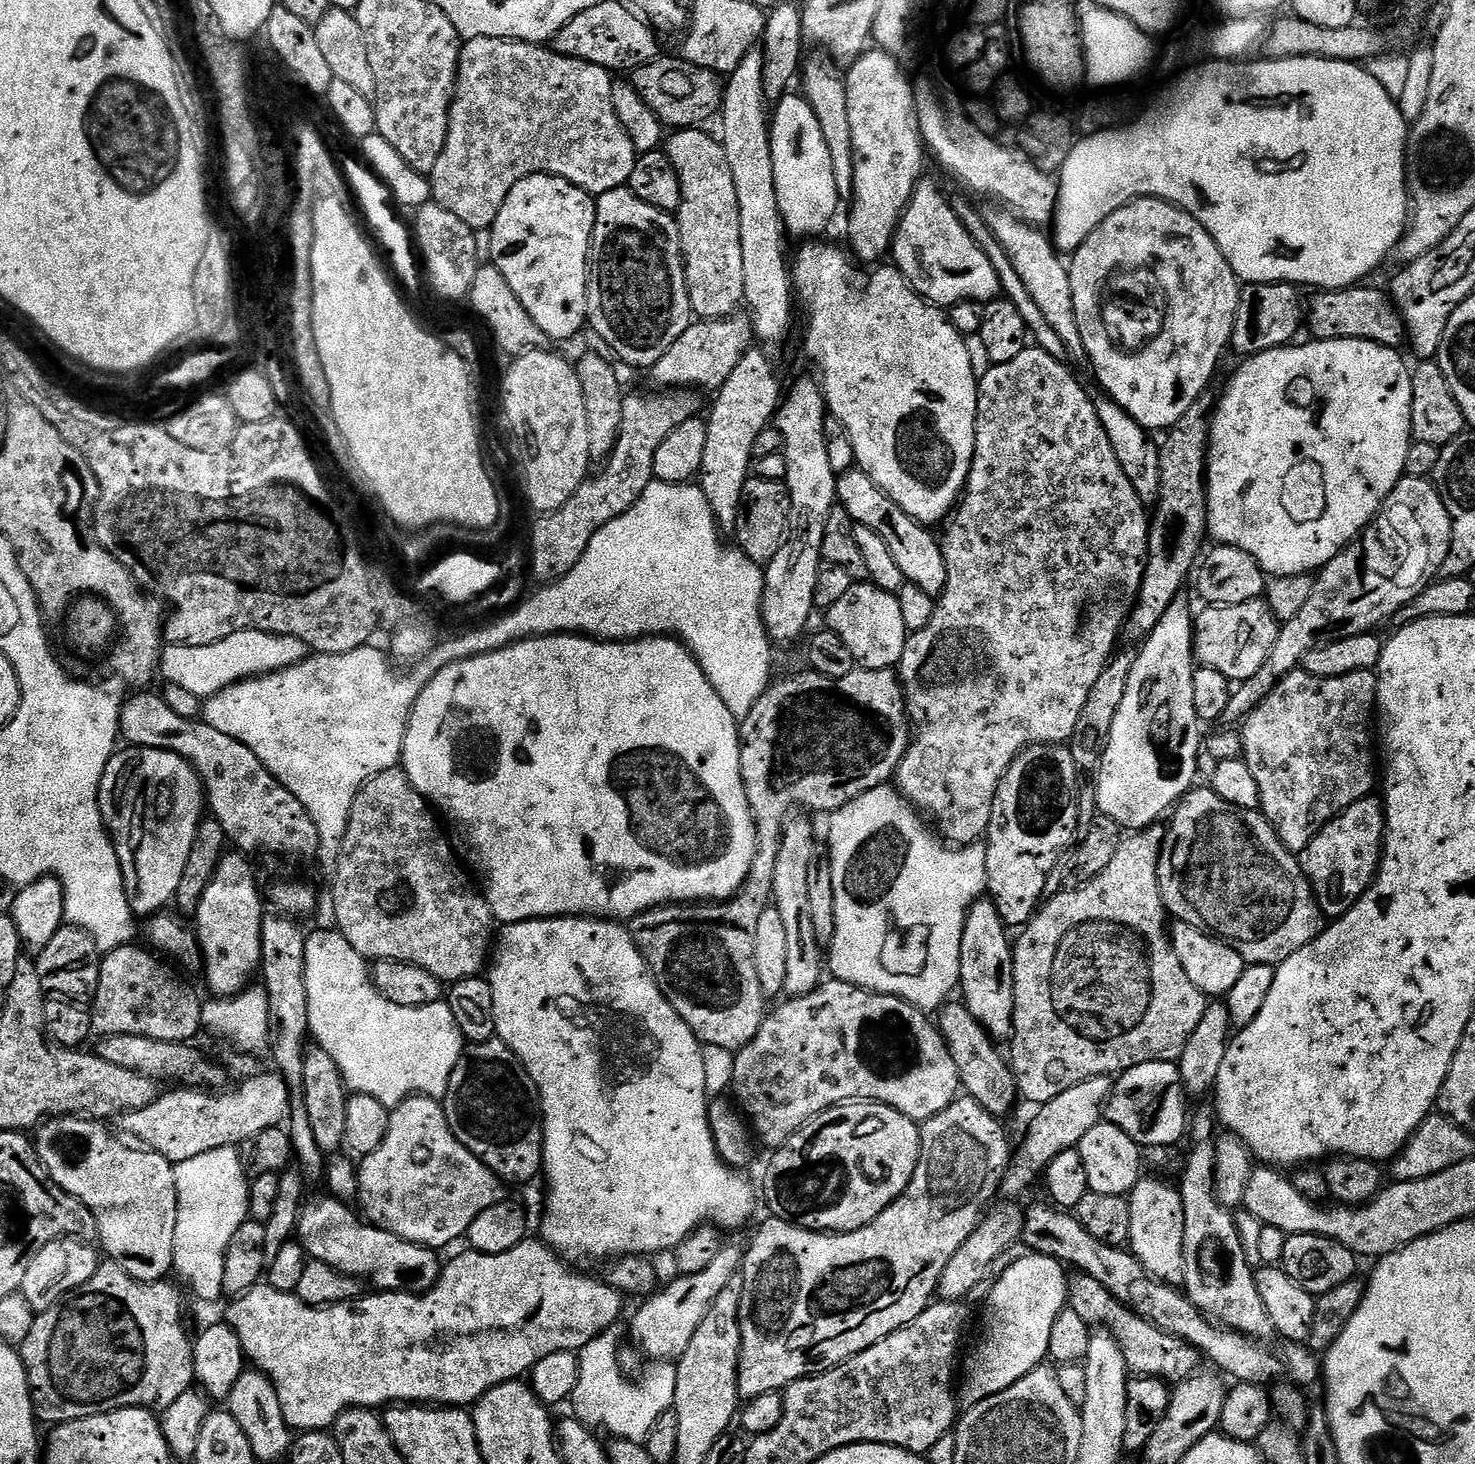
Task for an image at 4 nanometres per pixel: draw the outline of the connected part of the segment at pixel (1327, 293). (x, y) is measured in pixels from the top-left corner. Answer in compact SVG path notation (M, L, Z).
M1353 286L1339 290L1320 290L1310 300L1306 324L1318 340L1369 340L1387 348L1403 349L1406 329L1400 311L1387 291L1379 292L1368 286Z

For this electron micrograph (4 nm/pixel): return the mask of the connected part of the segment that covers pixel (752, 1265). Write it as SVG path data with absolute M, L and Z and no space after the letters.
M957 1098L953 1104L946 1106L942 1114L923 1121L920 1128L920 1164L916 1167L916 1173L904 1194L898 1197L894 1203L874 1222L866 1227L859 1228L853 1232L838 1232L829 1234L827 1232L812 1232L808 1228L799 1228L785 1220L768 1218L768 1221L756 1232L752 1245L746 1248L742 1256L742 1279L744 1289L742 1290L742 1306L740 1307L740 1329L742 1330L742 1346L740 1347L740 1365L738 1366L738 1386L740 1395L745 1401L758 1398L762 1394L780 1392L789 1384L805 1380L808 1376L819 1376L822 1372L828 1372L831 1368L837 1368L850 1358L862 1354L870 1346L874 1346L882 1338L894 1334L899 1328L905 1328L918 1314L922 1314L933 1303L937 1295L942 1272L946 1270L946 1262L958 1254L958 1246L970 1238L970 1234L980 1225L982 1217L989 1211L992 1199L997 1199L1000 1186L1004 1182L1004 1176L1008 1173L1010 1154L1008 1156L1008 1136L997 1117L991 1116L988 1111L977 1100L971 1098Z

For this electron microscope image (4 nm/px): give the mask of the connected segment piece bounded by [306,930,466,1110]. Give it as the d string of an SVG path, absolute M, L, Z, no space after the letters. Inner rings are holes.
M338 930L311 932L306 936L306 994L308 995L308 1031L311 1039L338 1066L344 1087L358 1096L378 1098L389 1110L409 1096L430 1096L443 1101L448 1093L450 1074L464 1055L466 1041L461 1036L446 1002L411 1008L390 1002L377 992L372 982L369 961L356 953Z

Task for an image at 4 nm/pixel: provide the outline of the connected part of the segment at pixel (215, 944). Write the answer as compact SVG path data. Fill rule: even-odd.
M225 854L220 860L214 878L210 878L210 886L206 886L206 894L202 894L202 902L194 913L194 935L198 941L204 968L204 980L208 983L211 995L216 998L237 996L253 983L252 975L260 972L262 958L262 922L266 915L264 904L260 901L260 892L256 889L256 872L247 855Z

